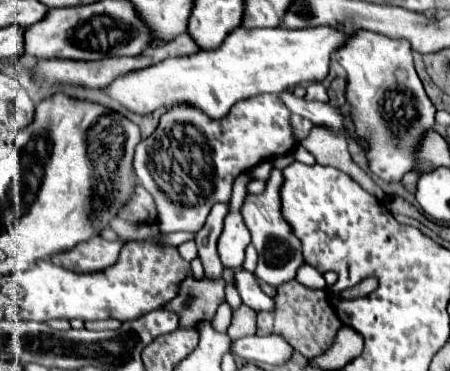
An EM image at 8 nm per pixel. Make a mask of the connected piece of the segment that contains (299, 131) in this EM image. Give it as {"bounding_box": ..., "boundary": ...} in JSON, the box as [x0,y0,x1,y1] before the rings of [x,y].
{"bounding_box":[291,114,313,142],"boundary":[[[297,114],[291,116],[291,122],[293,122],[293,130],[295,130],[295,136],[299,138],[299,142],[301,142],[303,138],[307,138],[309,130],[313,128],[313,122],[311,122],[311,120],[301,118],[301,116],[297,116]]]}

